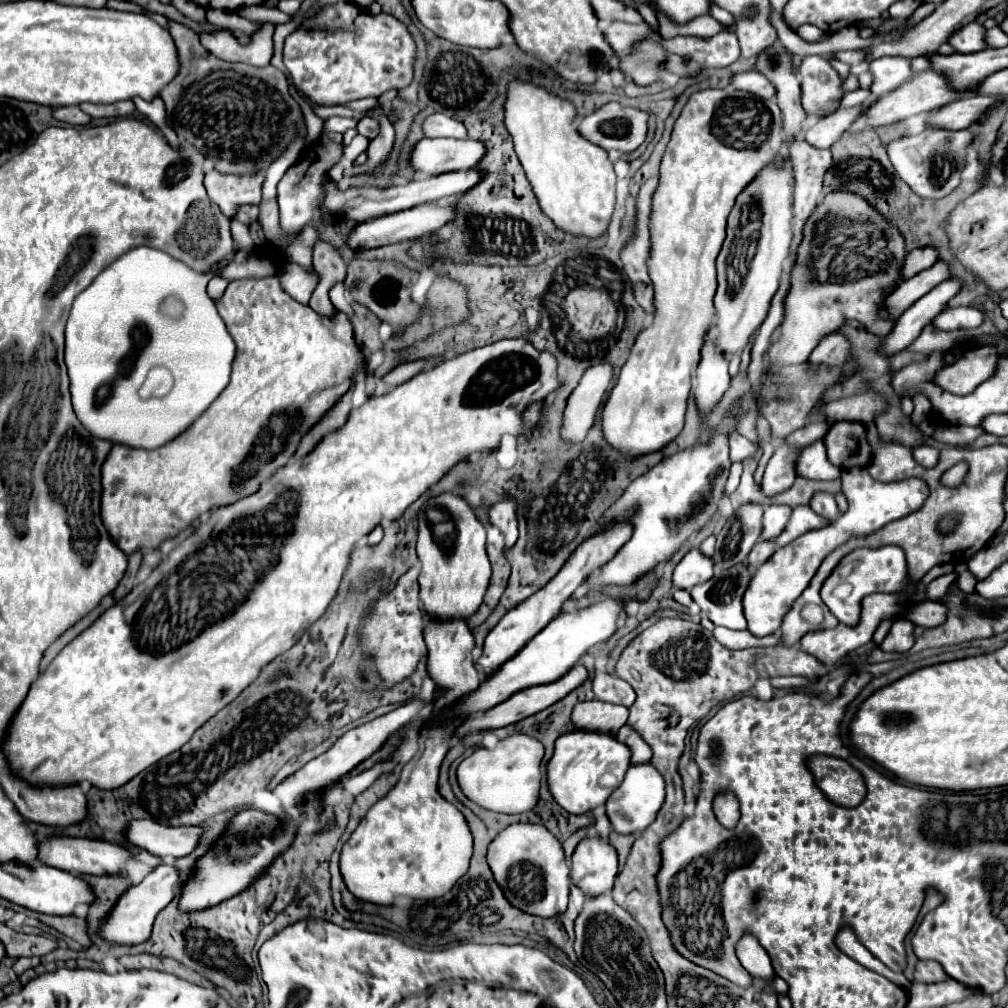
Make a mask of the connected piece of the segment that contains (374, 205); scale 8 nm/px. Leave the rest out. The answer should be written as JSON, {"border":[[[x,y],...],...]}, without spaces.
{"border":[[[471,168],[471,170],[457,170],[457,172],[445,172],[439,176],[433,176],[429,180],[423,182],[409,182],[405,186],[391,186],[385,190],[379,188],[349,188],[349,190],[341,190],[337,184],[327,182],[325,184],[325,200],[323,200],[323,214],[331,214],[331,212],[341,212],[343,216],[357,220],[357,222],[365,222],[377,216],[385,216],[385,214],[393,214],[399,210],[407,210],[413,208],[417,204],[427,204],[427,202],[439,202],[443,198],[451,198],[451,196],[459,196],[465,194],[467,190],[471,190],[473,186],[477,186],[483,180],[485,172]]]}

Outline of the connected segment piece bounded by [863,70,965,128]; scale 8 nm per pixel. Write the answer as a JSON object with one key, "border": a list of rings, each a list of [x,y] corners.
{"border":[[[935,70],[919,72],[899,88],[877,98],[875,102],[869,102],[863,112],[863,128],[879,128],[879,126],[895,124],[915,114],[929,114],[933,110],[937,112],[941,106],[947,106],[949,102],[955,102],[957,98],[963,98],[963,96],[965,94],[953,94],[953,90],[949,90],[949,82],[945,82],[945,78],[941,78],[941,74],[937,74]]]}

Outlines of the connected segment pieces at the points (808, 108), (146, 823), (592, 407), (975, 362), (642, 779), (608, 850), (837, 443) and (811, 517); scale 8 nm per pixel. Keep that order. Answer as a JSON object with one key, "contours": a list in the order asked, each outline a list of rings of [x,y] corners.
{"contours":[[[[807,56],[799,68],[803,110],[821,120],[839,110],[843,98],[841,78],[823,56]]],[[[147,818],[147,820],[129,822],[127,836],[129,836],[129,842],[149,850],[155,856],[183,858],[197,848],[203,836],[203,828],[201,826],[173,828],[173,826],[165,826]]],[[[609,362],[591,366],[583,374],[579,386],[569,396],[563,414],[561,438],[565,442],[573,444],[585,440],[585,434],[595,422],[595,414],[603,404],[603,394],[609,388],[611,380],[613,380],[613,366],[609,366]]],[[[977,346],[965,350],[963,358],[953,366],[945,366],[933,376],[933,382],[951,394],[971,394],[981,382],[985,382],[997,364],[997,350],[991,346]]],[[[651,764],[629,766],[623,784],[609,796],[605,804],[605,812],[611,820],[611,826],[617,834],[641,834],[657,816],[665,798],[665,782],[661,774]]],[[[599,836],[579,842],[573,854],[571,880],[583,890],[587,898],[597,898],[611,892],[617,876],[617,852]]],[[[839,422],[829,428],[823,438],[827,456],[837,468],[859,468],[871,462],[871,444],[867,440],[867,428],[859,422]]],[[[797,506],[793,510],[793,514],[791,514],[791,518],[789,518],[784,530],[775,539],[775,545],[777,548],[781,548],[803,533],[828,524],[829,522],[825,518],[815,514],[809,506]]]]}

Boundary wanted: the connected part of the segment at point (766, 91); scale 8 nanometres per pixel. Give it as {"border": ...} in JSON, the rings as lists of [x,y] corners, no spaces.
{"border":[[[743,72],[733,76],[733,86],[737,90],[745,90],[751,94],[757,94],[761,98],[773,98],[777,90],[773,90],[773,84],[759,72]]]}

